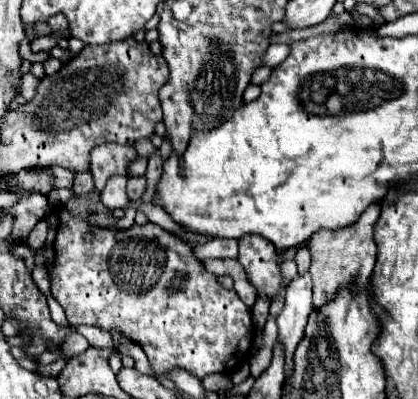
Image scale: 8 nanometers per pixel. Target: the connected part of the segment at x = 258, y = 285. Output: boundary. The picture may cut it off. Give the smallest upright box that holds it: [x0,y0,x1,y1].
[238,235,284,303]

